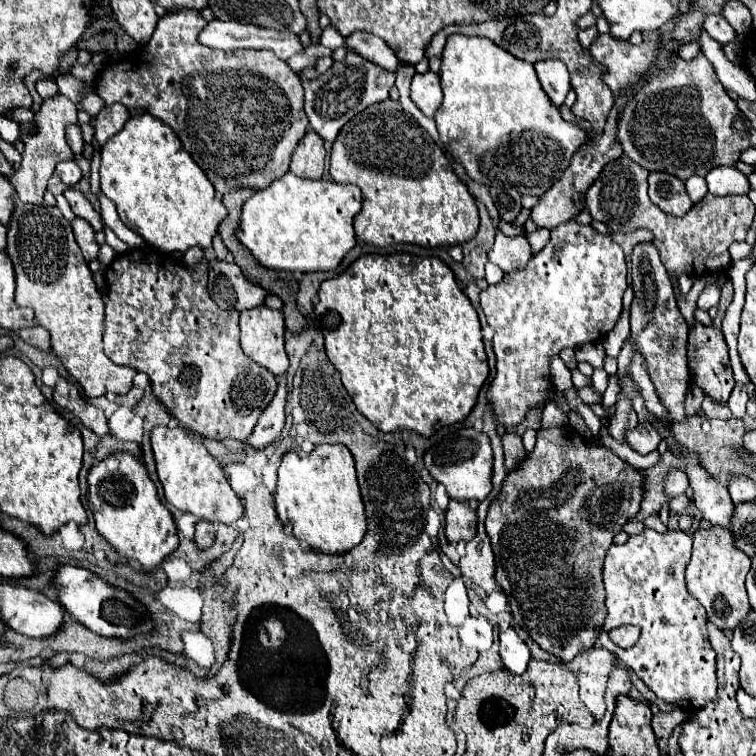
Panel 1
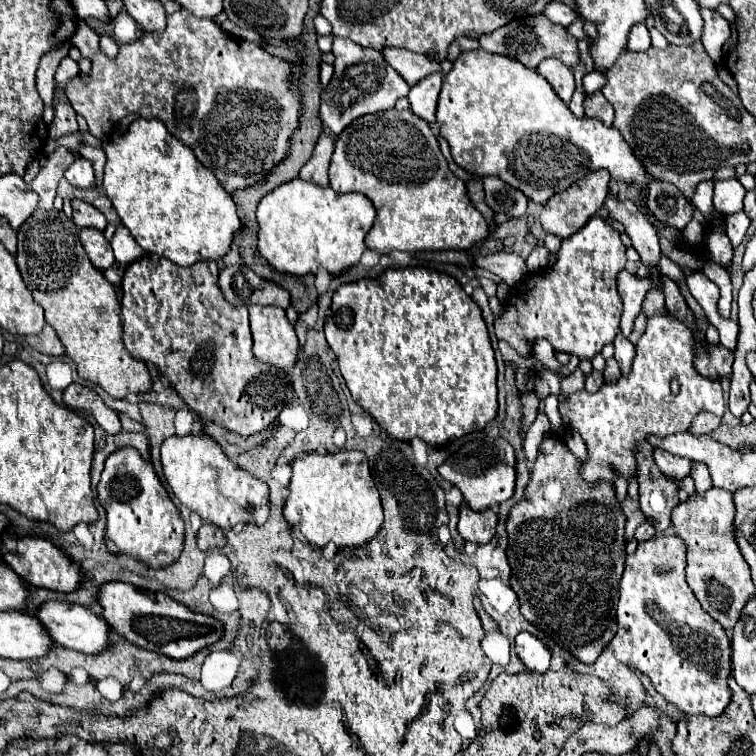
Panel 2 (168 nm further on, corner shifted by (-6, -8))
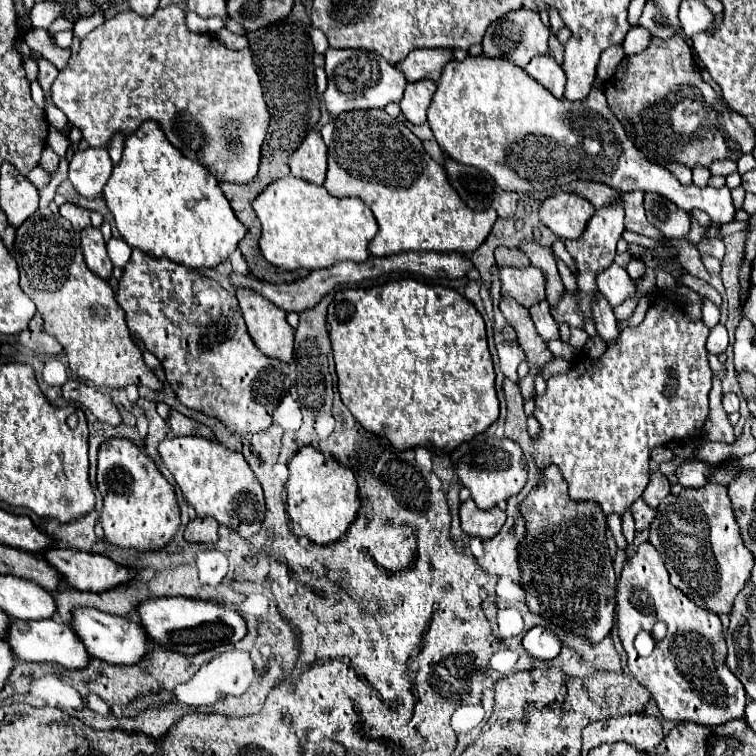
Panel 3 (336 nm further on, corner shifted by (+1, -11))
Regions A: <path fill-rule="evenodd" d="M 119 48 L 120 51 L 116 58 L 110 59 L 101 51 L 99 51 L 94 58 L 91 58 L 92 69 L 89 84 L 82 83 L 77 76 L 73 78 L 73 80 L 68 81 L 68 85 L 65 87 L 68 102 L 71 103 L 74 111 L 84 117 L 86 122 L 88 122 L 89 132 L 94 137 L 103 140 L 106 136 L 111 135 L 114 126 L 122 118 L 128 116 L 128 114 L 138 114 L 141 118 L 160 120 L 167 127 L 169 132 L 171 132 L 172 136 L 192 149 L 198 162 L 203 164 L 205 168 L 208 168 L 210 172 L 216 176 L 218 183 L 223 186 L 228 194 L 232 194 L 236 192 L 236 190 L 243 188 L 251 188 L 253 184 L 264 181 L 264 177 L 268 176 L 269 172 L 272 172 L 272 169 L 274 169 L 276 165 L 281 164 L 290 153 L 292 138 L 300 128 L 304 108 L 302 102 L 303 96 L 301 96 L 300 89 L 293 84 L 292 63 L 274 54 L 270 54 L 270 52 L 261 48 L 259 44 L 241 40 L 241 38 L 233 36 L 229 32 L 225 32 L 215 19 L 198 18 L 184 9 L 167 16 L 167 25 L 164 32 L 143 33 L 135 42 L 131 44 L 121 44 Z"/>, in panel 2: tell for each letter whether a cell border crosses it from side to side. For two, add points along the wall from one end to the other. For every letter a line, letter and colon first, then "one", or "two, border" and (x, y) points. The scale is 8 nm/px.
A: one

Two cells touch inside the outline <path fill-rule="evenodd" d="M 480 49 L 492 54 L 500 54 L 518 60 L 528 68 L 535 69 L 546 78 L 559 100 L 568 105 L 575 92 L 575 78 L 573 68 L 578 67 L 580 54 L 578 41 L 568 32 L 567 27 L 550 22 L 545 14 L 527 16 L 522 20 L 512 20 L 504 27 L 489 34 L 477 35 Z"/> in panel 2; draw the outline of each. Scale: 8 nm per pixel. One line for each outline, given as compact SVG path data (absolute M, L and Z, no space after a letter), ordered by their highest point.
M545 14L527 16L522 20L512 20L504 27L489 34L477 35L480 49L492 54L500 54L518 60L528 68L536 69L545 58L556 58L568 68L577 68L580 62L578 41L568 32L567 27L550 22Z
M545 58L535 70L546 78L559 100L566 105L570 104L576 88L573 69L556 58Z

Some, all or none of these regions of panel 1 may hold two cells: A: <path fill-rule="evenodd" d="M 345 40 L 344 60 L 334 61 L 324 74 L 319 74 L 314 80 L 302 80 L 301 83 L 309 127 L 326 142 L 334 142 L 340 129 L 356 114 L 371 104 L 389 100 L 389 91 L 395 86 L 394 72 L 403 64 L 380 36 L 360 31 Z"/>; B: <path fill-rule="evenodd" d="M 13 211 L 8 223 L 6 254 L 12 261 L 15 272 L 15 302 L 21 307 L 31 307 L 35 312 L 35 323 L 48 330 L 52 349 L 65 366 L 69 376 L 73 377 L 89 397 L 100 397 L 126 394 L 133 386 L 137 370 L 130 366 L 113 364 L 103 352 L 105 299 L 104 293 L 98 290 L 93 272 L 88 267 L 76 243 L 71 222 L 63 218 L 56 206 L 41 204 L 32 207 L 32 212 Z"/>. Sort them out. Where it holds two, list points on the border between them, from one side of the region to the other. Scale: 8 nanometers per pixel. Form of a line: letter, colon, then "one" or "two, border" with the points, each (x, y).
A: two, border (346, 49), (352, 49), (367, 59), (373, 60), (381, 67), (393, 72)
B: one

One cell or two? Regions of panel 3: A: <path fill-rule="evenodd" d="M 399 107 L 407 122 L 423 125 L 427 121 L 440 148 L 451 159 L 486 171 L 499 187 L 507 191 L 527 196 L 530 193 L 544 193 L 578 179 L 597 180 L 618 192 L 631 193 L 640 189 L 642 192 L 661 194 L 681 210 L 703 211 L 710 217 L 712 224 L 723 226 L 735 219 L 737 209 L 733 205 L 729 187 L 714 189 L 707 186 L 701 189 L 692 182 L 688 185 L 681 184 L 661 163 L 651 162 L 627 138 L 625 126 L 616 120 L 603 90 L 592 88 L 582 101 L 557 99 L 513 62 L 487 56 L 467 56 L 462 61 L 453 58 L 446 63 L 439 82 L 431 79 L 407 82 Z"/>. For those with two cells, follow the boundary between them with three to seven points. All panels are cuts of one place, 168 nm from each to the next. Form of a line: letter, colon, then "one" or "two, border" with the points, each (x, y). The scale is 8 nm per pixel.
A: two, border (436, 82), (433, 96), (426, 111), (427, 120)

